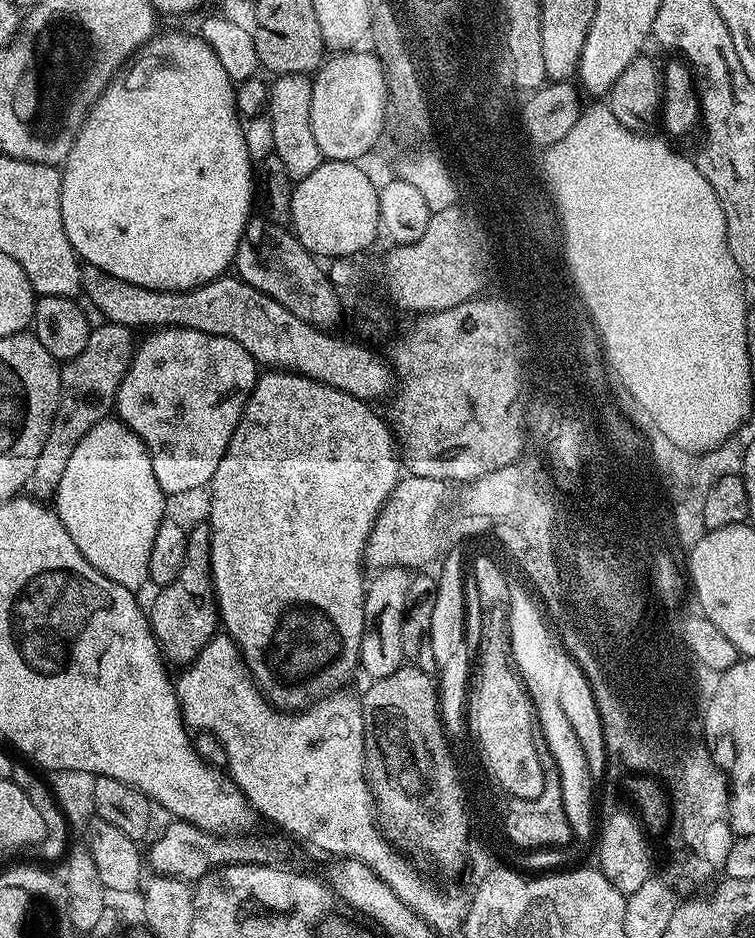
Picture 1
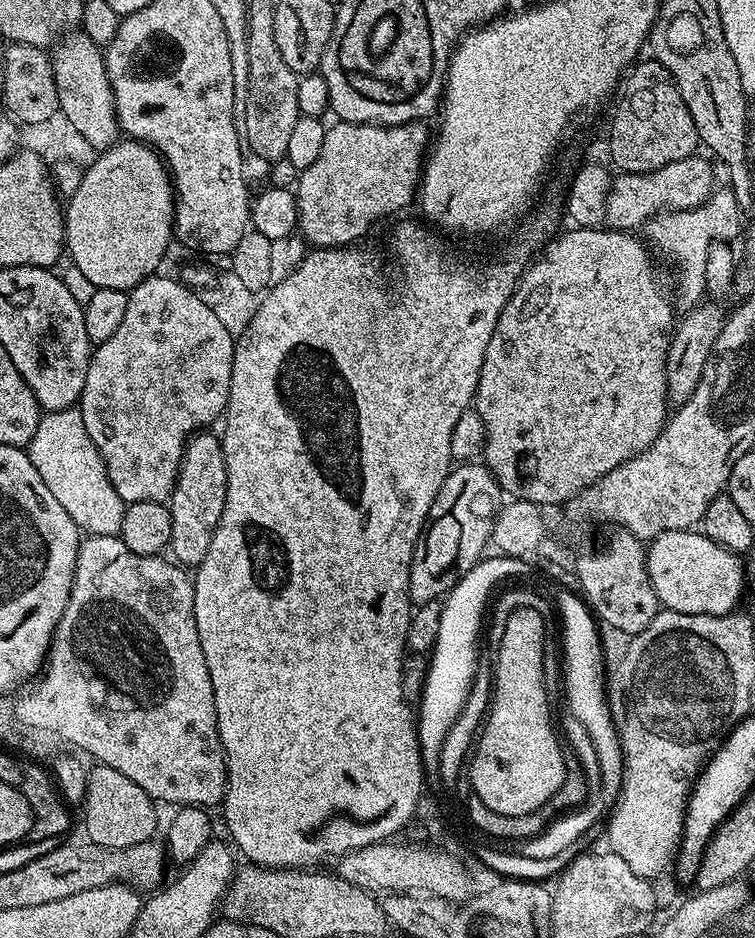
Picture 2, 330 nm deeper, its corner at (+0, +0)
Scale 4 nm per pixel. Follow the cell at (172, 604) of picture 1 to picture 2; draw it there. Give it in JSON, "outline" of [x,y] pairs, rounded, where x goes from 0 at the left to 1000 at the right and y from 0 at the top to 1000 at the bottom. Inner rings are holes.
{"outline":[[[285,459],[258,462],[244,477],[238,503],[221,538],[225,544],[225,588],[229,588],[232,600],[240,603],[265,601],[268,595],[273,595],[273,586],[278,586],[278,574],[283,574],[289,552],[294,552],[294,539],[299,539],[299,493],[291,466]]]}

